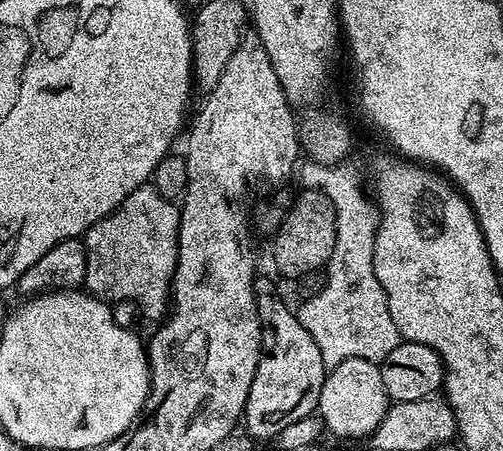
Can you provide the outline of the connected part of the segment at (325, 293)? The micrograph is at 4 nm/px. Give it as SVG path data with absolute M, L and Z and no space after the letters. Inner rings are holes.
M303 162L302 184L308 191L319 191L332 201L336 213L336 245L332 249L330 259L326 262L324 276L326 284L315 293L311 299L306 299L302 307L297 308L298 319L312 333L312 341L320 348L320 357L324 357L324 365L329 369L340 365L349 359L366 359L370 363L381 364L383 359L396 349L400 336L396 324L392 321L392 313L388 313L388 301L380 281L376 281L376 273L372 265L372 249L376 243L378 232L378 209L369 194L362 192L362 183L354 171L349 171L346 165L331 165L328 163Z

